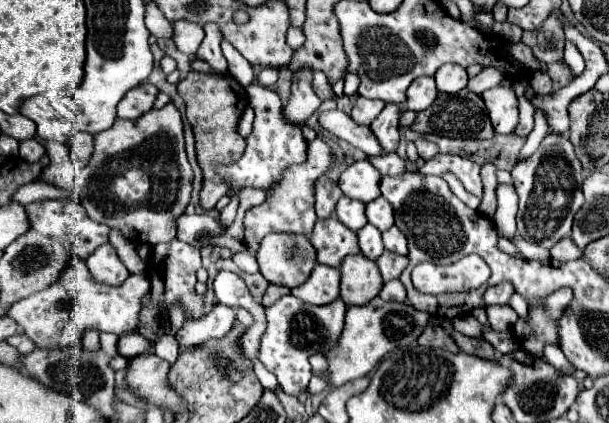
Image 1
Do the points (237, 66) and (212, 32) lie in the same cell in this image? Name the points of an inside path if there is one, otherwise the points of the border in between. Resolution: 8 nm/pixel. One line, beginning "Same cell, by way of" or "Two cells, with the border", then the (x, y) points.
Two cells, with the border (223, 39), (221, 41), (220, 46), (223, 55), (226, 57), (227, 60), (227, 73)

